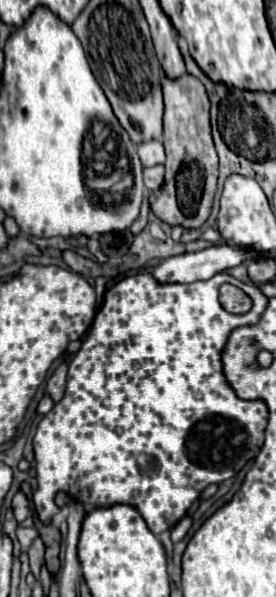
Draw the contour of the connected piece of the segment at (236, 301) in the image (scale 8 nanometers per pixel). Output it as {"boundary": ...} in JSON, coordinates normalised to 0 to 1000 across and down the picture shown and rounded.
{"boundary":[[[804,477],[797,481],[797,508],[833,524],[891,524],[913,511],[906,497],[877,484],[841,481],[841,477]]]}

